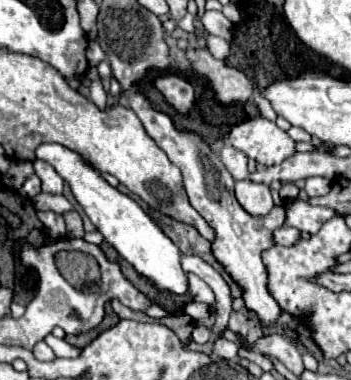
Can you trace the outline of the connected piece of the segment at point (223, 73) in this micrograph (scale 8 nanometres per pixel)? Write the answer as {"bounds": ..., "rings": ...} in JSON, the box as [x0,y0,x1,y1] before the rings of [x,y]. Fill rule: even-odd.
{"bounds":[187,48,253,104],"rings":[[[189,48],[187,58],[193,70],[211,82],[221,104],[243,104],[251,98],[253,90],[245,74],[221,60],[215,60],[207,48]]]}

